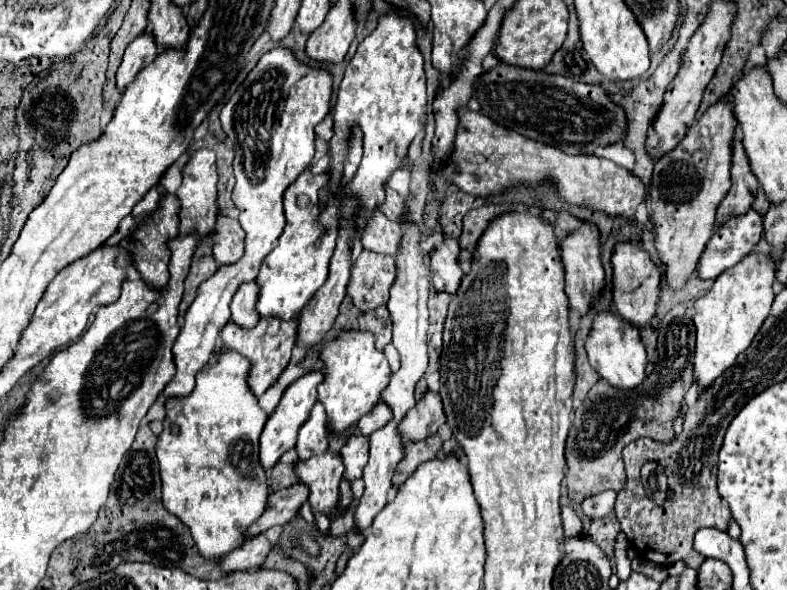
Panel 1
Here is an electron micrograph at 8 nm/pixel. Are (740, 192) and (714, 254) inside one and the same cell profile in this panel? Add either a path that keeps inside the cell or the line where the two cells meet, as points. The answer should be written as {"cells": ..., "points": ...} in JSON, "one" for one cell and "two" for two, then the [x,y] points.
{"cells":"two","points":[[719,227],[723,226],[729,219],[732,219],[733,217],[743,216],[745,213],[748,213],[752,209]]}

